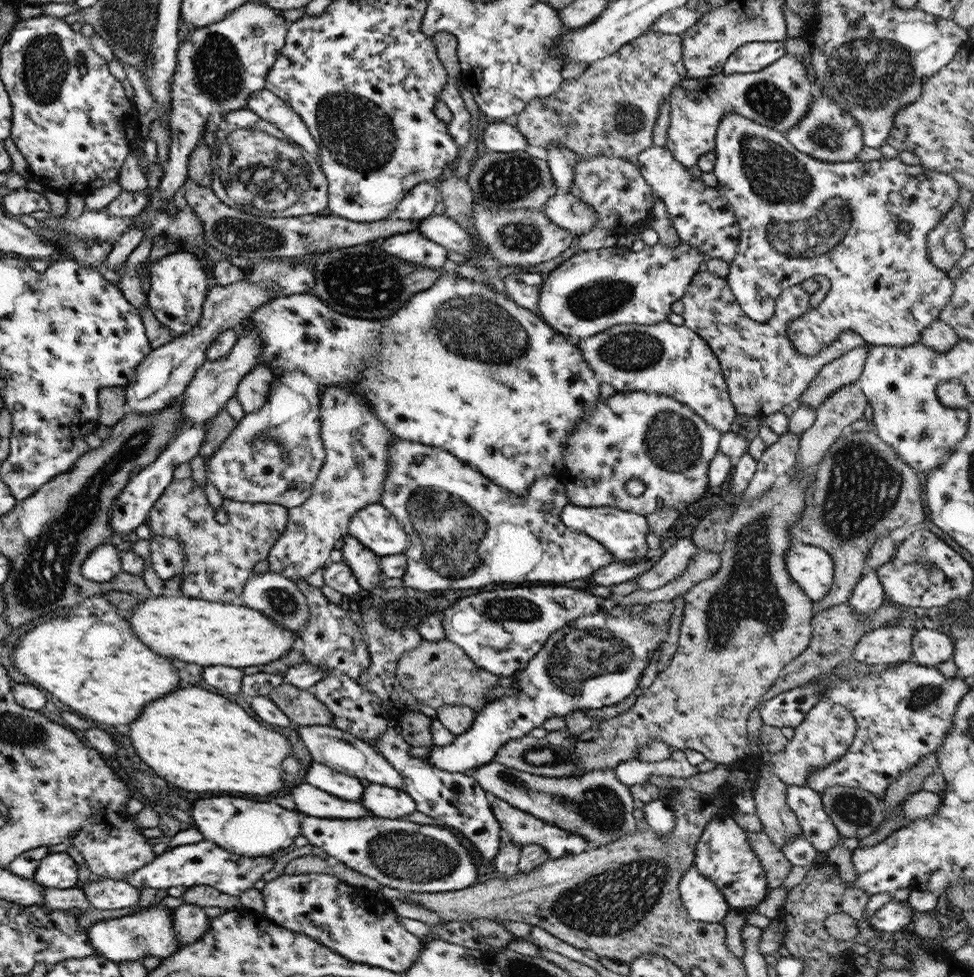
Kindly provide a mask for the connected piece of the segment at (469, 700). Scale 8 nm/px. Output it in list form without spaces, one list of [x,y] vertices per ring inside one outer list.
[[[446,639],[429,642],[421,640],[417,647],[405,651],[395,667],[395,676],[401,688],[408,690],[421,704],[437,709],[442,705],[468,706],[479,713],[484,704],[495,698],[485,698],[485,693],[498,686],[498,676],[473,663],[461,648]]]

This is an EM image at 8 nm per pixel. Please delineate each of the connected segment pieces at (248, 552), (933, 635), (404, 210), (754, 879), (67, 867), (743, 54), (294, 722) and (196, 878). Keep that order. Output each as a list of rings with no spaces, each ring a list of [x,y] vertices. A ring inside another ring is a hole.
[[[191,477],[172,478],[147,511],[146,522],[152,536],[162,534],[182,544],[184,565],[179,573],[179,594],[182,597],[230,603],[241,595],[253,566],[267,558],[271,545],[288,523],[288,512],[287,508],[278,504],[227,500],[223,503],[227,520],[219,523],[203,490]]]
[[[924,625],[913,632],[911,656],[917,665],[935,667],[951,660],[952,653],[951,639],[936,628]]]
[[[423,182],[410,188],[397,203],[389,218],[397,220],[418,220],[433,214],[437,183]]]
[[[730,815],[707,821],[695,843],[692,858],[695,870],[719,889],[727,906],[731,908],[749,912],[768,893],[769,888],[758,856],[751,850],[746,832]]]
[[[65,851],[49,852],[39,862],[32,880],[41,887],[71,888],[77,882],[77,868]]]
[[[781,41],[742,44],[724,60],[722,72],[728,75],[757,72],[783,55]]]
[[[281,683],[266,696],[289,719],[291,726],[327,725],[333,727],[331,713],[307,689]]]
[[[199,841],[195,844],[183,844],[174,846],[161,855],[145,864],[145,866],[134,870],[122,880],[136,889],[147,888],[175,888],[175,886],[190,887],[193,885],[205,885],[217,889],[229,896],[239,896],[244,890],[252,888],[255,882],[261,880],[264,872],[271,870],[274,860],[270,856],[257,856],[257,858],[247,858],[238,856],[223,850],[220,846],[211,841]]]

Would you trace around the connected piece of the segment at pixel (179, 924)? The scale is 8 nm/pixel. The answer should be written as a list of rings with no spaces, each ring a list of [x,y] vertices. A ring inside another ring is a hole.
[[[185,904],[177,906],[170,912],[174,936],[180,946],[193,944],[202,938],[203,933],[209,928],[210,919],[201,907]]]

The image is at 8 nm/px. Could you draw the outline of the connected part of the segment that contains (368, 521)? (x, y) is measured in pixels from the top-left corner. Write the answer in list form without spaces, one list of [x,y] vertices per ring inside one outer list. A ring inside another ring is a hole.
[[[377,502],[356,510],[349,519],[346,532],[378,557],[401,554],[408,547],[405,531]]]

